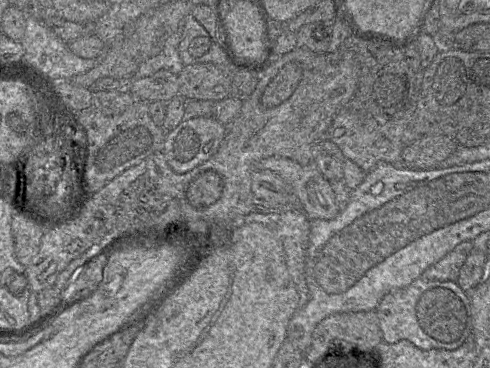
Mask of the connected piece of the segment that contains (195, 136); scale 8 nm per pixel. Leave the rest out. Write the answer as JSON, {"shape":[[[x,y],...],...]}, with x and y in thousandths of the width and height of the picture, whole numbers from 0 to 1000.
{"shape":[[[437,318],[378,321],[359,348],[339,361],[331,416],[361,473],[376,473],[429,432],[461,367],[463,345]]]}

